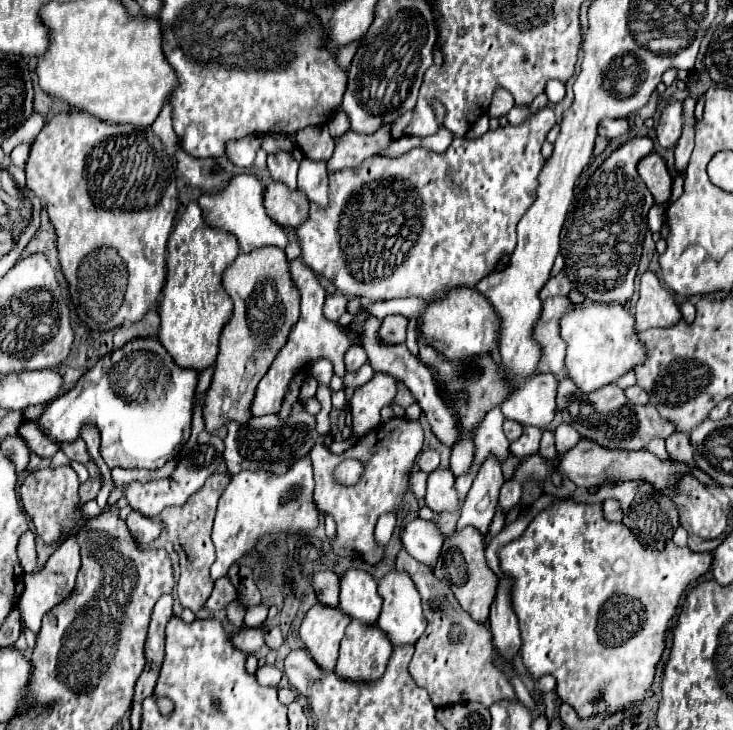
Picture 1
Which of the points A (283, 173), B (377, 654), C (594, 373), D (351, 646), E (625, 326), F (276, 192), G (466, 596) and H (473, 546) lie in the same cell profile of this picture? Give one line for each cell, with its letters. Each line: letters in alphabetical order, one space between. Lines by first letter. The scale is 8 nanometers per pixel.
A
B D
C E
F
G H

